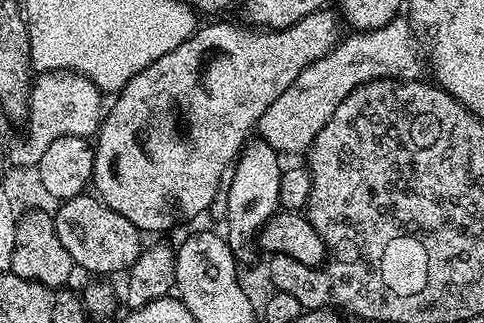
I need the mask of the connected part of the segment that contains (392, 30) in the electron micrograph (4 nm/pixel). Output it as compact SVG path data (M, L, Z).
M398 16L390 20L383 28L370 32L361 32L357 38L340 41L318 62L313 62L293 81L263 112L257 121L256 133L260 141L267 143L271 149L285 154L297 154L308 151L319 132L331 120L339 104L364 82L373 82L377 78L394 80L413 80L418 77L421 66L417 63L417 46L413 43L414 27L410 19Z

